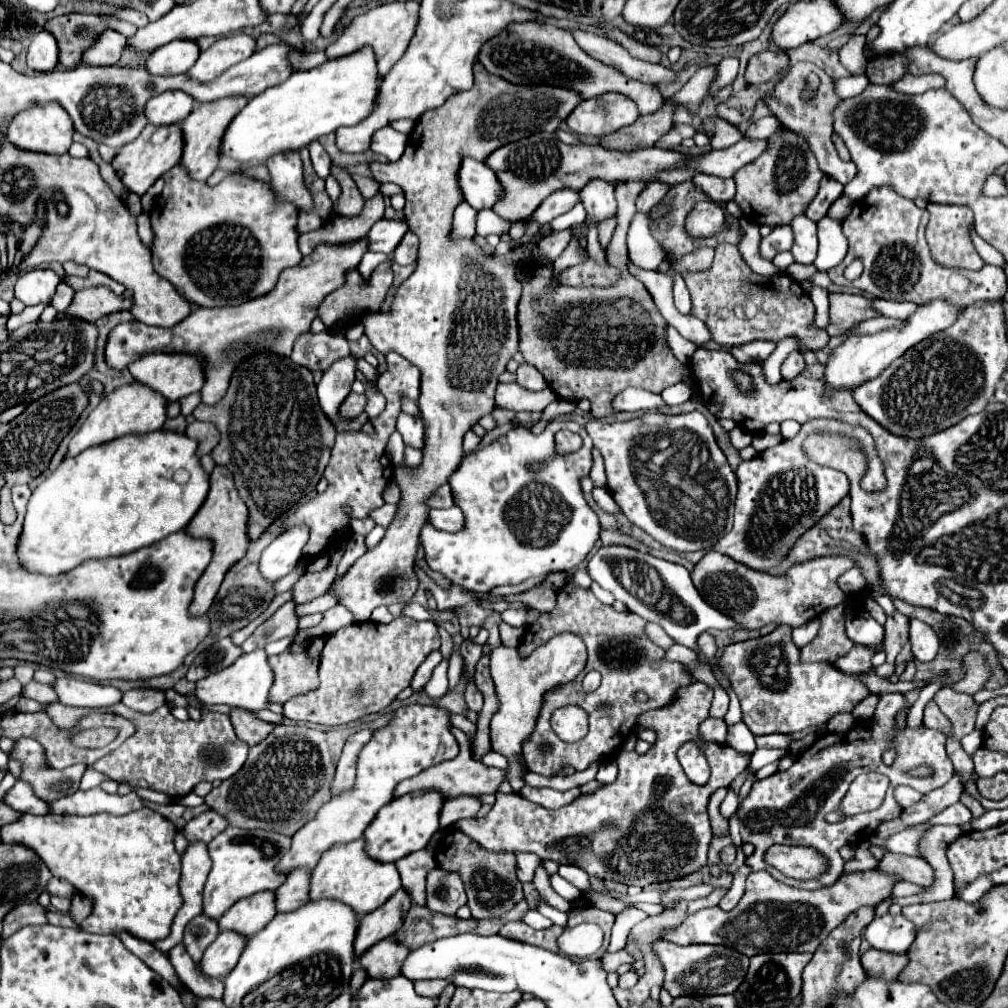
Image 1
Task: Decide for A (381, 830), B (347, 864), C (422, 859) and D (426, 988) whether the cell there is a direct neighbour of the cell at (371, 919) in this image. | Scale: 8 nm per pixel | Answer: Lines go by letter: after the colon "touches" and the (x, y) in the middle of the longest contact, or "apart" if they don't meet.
A: apart
B: touches (381, 905)
C: touches (407, 894)
D: apart

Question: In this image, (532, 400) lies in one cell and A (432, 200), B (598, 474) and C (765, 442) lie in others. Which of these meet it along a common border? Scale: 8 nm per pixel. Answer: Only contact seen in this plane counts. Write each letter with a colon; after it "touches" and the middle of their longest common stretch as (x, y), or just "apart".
A: touches (494, 395)
B: apart
C: apart

